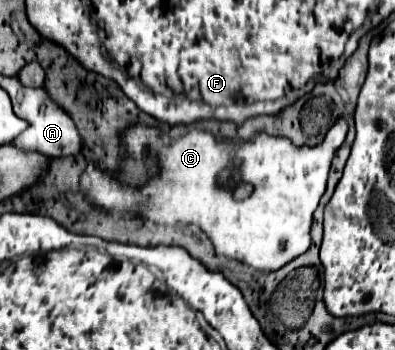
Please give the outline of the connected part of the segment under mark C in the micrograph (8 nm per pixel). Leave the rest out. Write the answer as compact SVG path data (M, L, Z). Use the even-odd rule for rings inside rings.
M339 118L323 144L313 148L297 148L287 138L273 138L267 134L261 134L247 143L217 141L207 131L191 129L181 138L173 139L158 128L133 124L123 132L127 154L131 158L141 158L141 152L148 150L157 162L159 176L153 178L145 188L137 190L123 186L113 172L93 170L83 174L81 192L91 196L91 202L119 216L139 214L153 220L156 225L164 226L197 224L203 232L207 232L217 252L241 260L253 268L277 270L295 256L303 254L311 244L309 228L313 212L325 192L333 154L343 144L347 128L347 120ZM229 148L231 154L227 154ZM233 160L243 162L241 176L255 186L255 192L247 200L233 200L233 186L221 190L215 184L219 162L221 166L227 166Z

